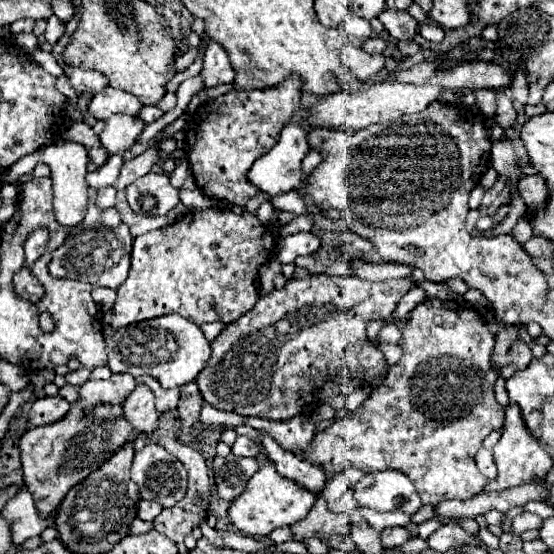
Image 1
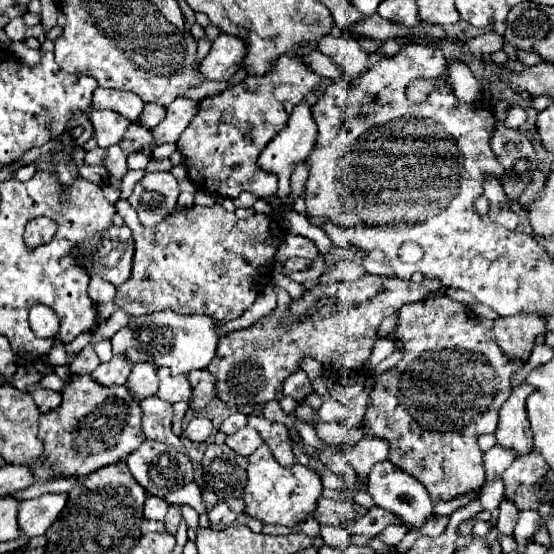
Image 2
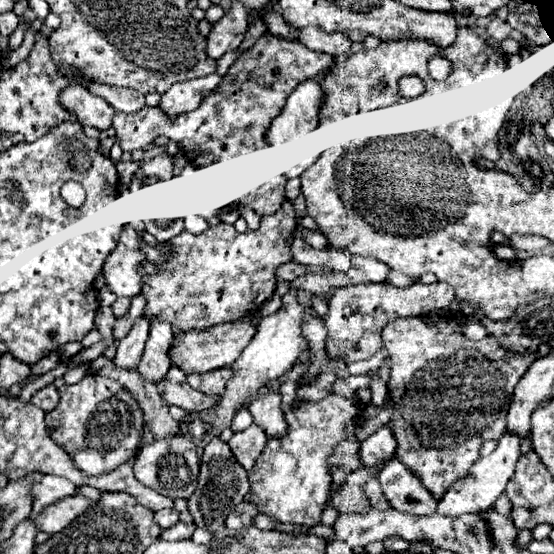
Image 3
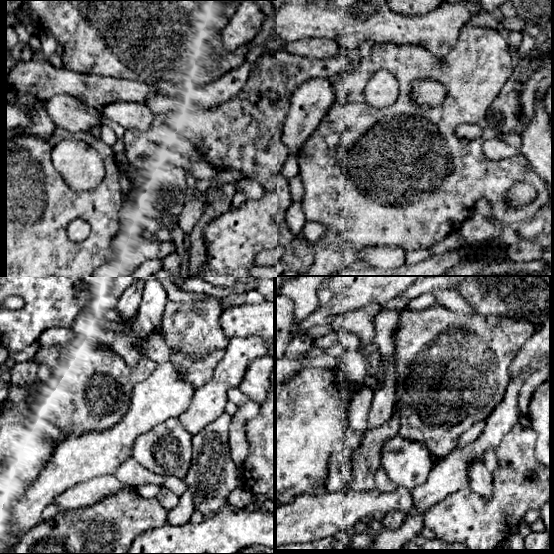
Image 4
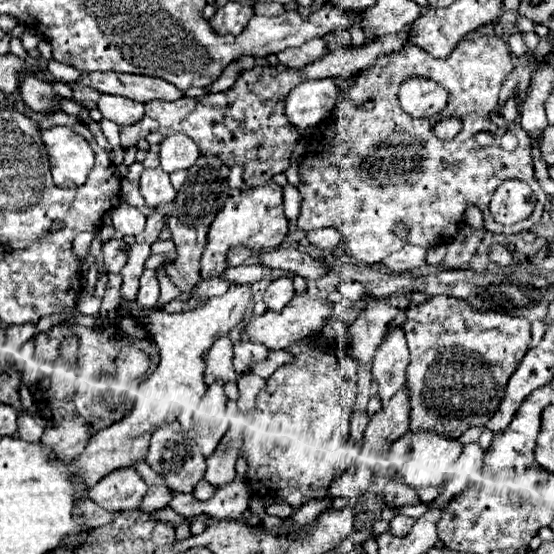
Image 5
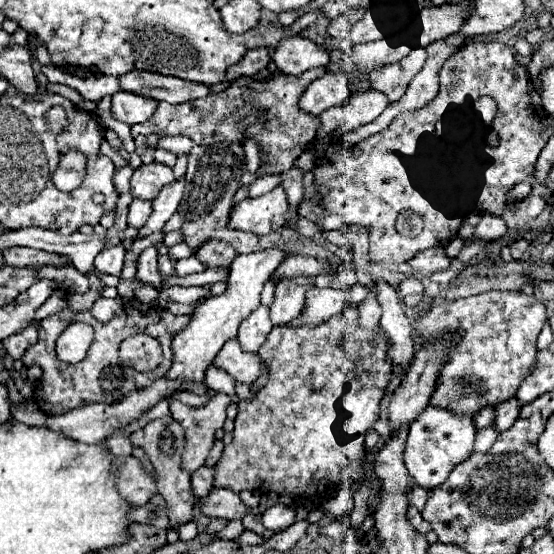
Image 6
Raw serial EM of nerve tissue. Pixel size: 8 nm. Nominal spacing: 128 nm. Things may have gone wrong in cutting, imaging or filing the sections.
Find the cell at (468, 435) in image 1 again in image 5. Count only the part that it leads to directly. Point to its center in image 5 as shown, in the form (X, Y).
(462, 358)

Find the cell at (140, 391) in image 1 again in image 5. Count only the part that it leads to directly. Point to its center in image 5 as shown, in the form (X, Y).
(150, 292)

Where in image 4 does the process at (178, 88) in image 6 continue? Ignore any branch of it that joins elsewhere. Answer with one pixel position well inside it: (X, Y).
(39, 78)

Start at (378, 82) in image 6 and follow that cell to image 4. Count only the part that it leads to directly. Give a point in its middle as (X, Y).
(398, 176)

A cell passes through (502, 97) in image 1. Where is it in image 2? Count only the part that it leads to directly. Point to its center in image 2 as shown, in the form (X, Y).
(516, 116)

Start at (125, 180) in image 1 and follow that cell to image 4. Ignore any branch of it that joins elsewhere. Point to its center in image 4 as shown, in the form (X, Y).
(227, 87)

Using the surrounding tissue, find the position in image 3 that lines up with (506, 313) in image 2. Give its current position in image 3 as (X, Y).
(511, 326)

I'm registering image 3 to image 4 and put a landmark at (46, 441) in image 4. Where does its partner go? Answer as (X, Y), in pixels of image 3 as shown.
(54, 457)

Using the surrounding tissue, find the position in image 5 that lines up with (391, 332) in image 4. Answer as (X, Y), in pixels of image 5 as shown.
(390, 340)

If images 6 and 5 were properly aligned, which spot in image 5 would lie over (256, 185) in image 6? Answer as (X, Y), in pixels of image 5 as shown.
(251, 183)

